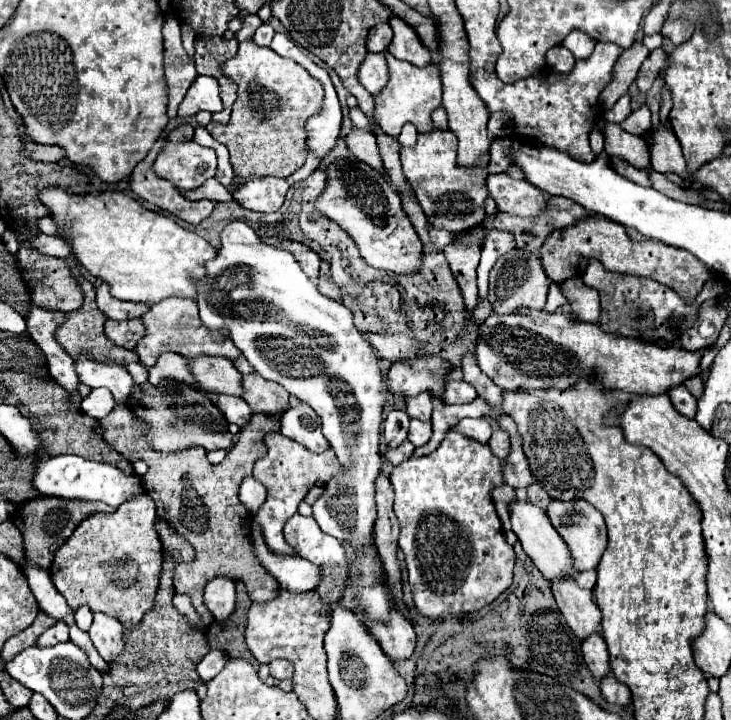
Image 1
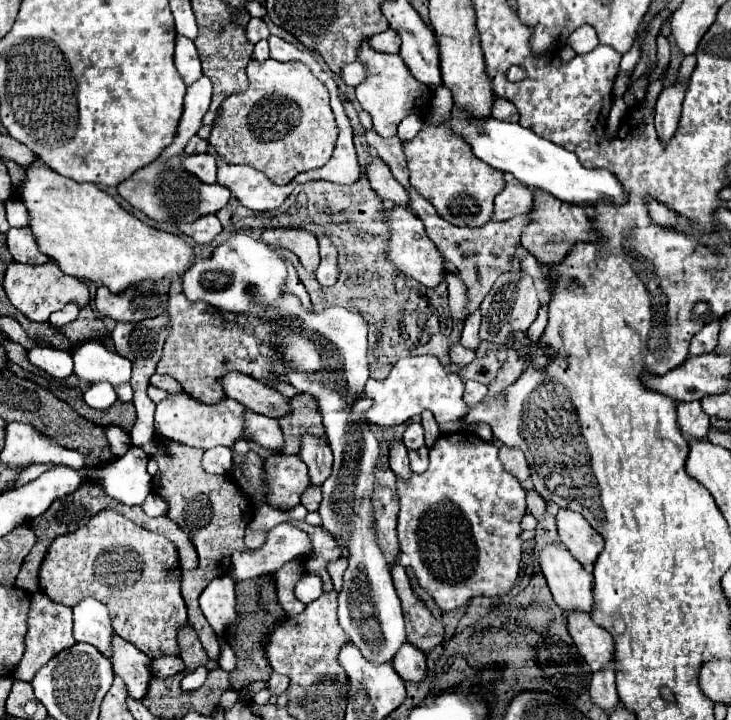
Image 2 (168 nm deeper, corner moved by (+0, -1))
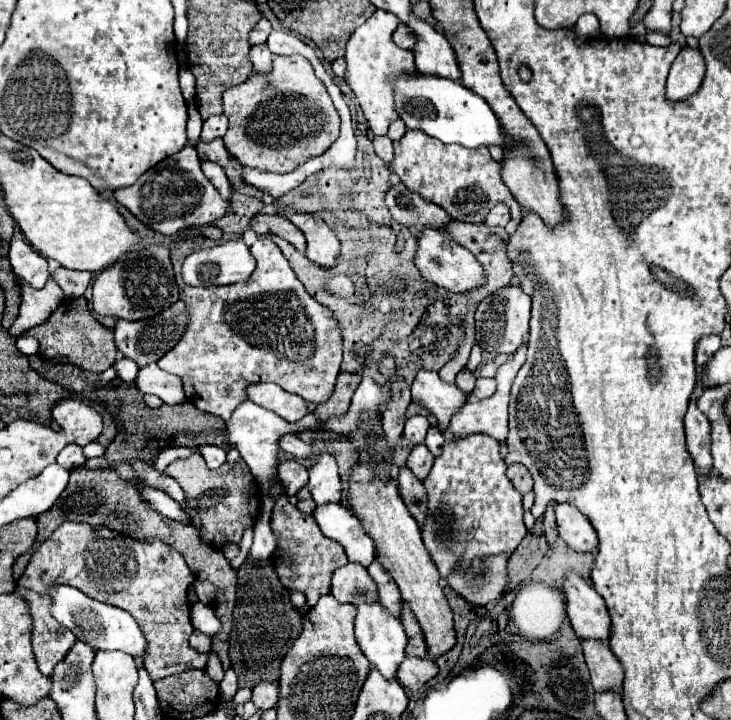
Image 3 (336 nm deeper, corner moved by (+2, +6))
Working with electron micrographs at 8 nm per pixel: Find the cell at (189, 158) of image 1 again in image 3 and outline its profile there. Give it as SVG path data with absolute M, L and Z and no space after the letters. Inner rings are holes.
M201 161L201 169L203 169L205 177L221 191L221 195L225 199L231 199L231 183L229 183L225 171L221 169L221 165L217 165L213 161Z

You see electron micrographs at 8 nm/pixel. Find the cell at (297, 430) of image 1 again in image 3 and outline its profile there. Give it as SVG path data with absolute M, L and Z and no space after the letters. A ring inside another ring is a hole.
M319 453L313 457L309 467L309 483L307 489L311 491L317 505L323 503L339 503L341 499L341 483L337 473L337 461L331 453Z

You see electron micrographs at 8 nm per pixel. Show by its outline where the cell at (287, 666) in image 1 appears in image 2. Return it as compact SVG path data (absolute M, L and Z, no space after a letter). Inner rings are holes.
M273 672L273 674L271 674L271 678L267 680L267 690L269 690L271 694L275 694L275 696L279 696L281 692L285 692L285 690L287 690L287 686L289 686L287 676L279 676L277 672Z

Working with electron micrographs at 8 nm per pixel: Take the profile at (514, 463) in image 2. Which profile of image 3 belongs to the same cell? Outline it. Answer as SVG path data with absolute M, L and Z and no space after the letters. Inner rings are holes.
M517 463L507 465L507 477L511 479L511 483L521 495L533 489L533 479L531 479L531 473L525 469L525 465L517 465Z

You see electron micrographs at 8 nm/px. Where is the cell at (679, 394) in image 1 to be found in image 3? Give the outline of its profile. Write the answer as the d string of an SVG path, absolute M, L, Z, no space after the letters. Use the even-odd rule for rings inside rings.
M689 401L689 409L685 413L685 433L687 433L687 449L697 465L697 471L709 473L709 469L713 469L709 449L709 423L707 417L697 409L695 401Z

